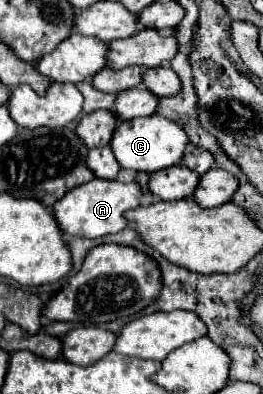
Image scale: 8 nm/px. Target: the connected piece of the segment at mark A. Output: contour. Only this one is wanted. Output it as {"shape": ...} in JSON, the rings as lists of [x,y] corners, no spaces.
{"shape":[[[91,179],[89,183],[83,183],[67,191],[61,197],[61,201],[55,201],[53,217],[65,235],[71,235],[71,237],[81,235],[87,239],[99,239],[103,235],[119,233],[119,229],[125,229],[127,221],[123,221],[123,213],[127,209],[139,207],[139,199],[141,199],[141,189],[137,183]]]}

